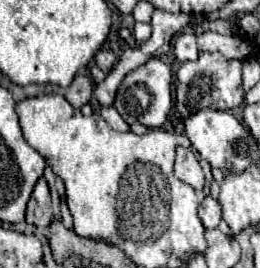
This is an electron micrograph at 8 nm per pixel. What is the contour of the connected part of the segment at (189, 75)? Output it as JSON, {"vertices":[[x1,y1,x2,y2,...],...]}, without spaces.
{"vertices":[[202,52,196,62,180,64,176,72,176,120,184,120,198,110,232,110,242,106,244,90,240,78,242,62,226,62,222,54,206,54]]}

